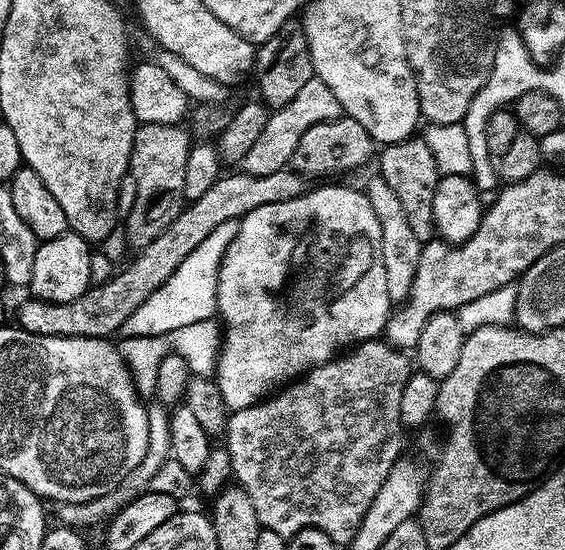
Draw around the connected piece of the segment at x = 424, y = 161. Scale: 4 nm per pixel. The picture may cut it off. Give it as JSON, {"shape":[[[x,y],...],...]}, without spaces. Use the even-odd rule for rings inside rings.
{"shape":[[[412,135],[406,141],[398,141],[388,145],[378,154],[378,161],[378,176],[383,177],[385,183],[389,183],[389,187],[393,187],[393,191],[397,191],[397,199],[405,210],[405,215],[409,219],[409,228],[413,230],[413,235],[417,235],[417,239],[421,243],[432,240],[436,236],[435,220],[433,219],[433,194],[437,192],[437,183],[441,174],[433,159],[433,151],[429,151],[426,140],[422,136]]]}

